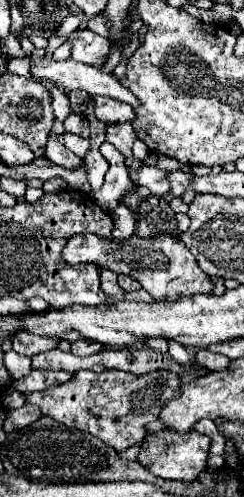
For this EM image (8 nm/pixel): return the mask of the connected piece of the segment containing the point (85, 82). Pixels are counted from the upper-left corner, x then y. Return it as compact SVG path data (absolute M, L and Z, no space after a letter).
M47 58L33 60L31 74L53 80L61 84L67 92L85 90L89 96L109 96L119 102L131 104L135 110L137 106L141 106L141 102L137 102L137 96L131 90L125 90L125 86L121 86L121 82L113 74L105 74L99 68L75 62L73 58L61 62Z

